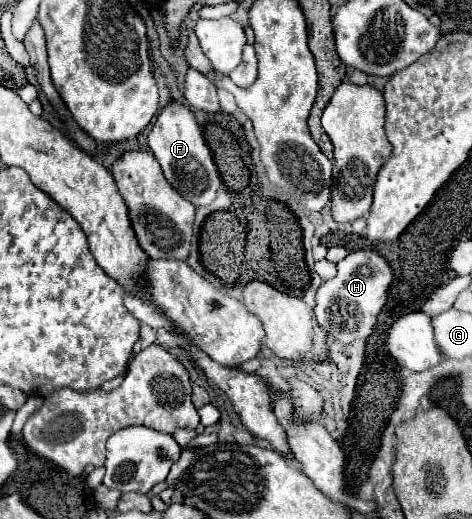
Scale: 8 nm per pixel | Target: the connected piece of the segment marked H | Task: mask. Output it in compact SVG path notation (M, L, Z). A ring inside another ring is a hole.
M357 250L347 254L337 264L337 276L323 282L315 292L315 318L319 326L337 342L351 344L371 336L379 312L387 302L387 292L393 282L389 262L373 250Z

